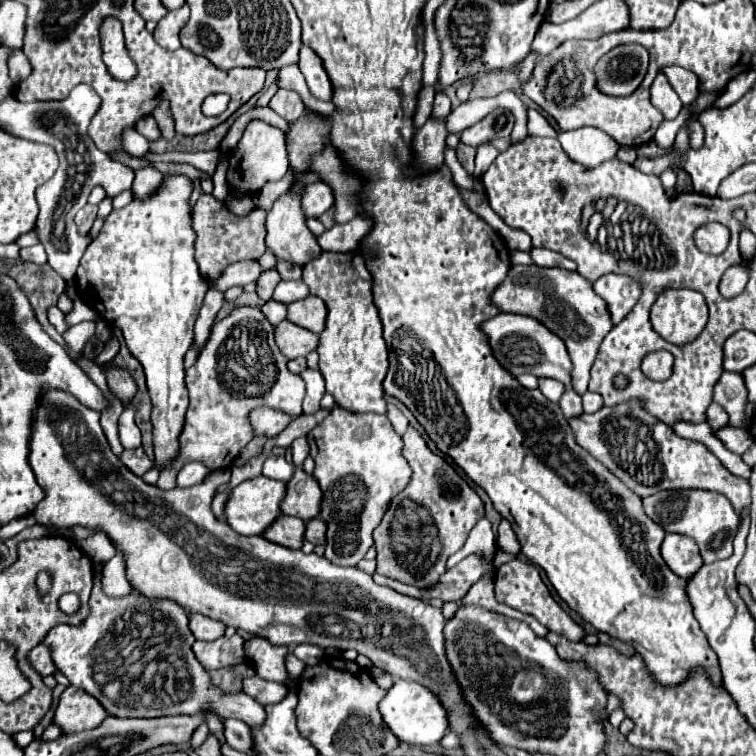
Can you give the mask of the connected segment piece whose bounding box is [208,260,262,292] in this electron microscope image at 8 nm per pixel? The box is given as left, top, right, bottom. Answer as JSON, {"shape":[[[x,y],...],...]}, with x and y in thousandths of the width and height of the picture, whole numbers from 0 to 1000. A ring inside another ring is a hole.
{"shape":[[[317,344],[317,347],[310,347],[304,349],[286,370],[278,370],[278,381],[286,381],[291,386],[299,386],[304,378],[325,378],[328,373],[336,373],[340,370],[347,356],[339,344]]]}

